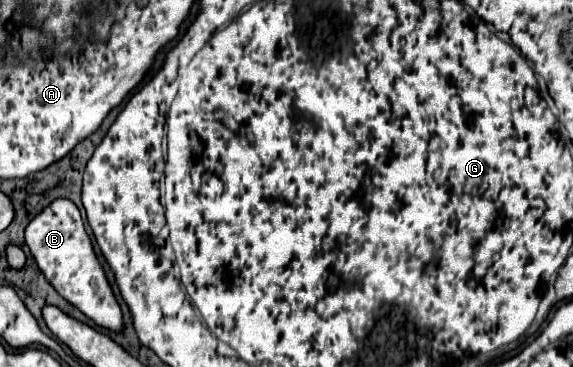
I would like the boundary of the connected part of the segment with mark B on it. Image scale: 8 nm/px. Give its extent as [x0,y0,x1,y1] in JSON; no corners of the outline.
[25,200,123,332]

